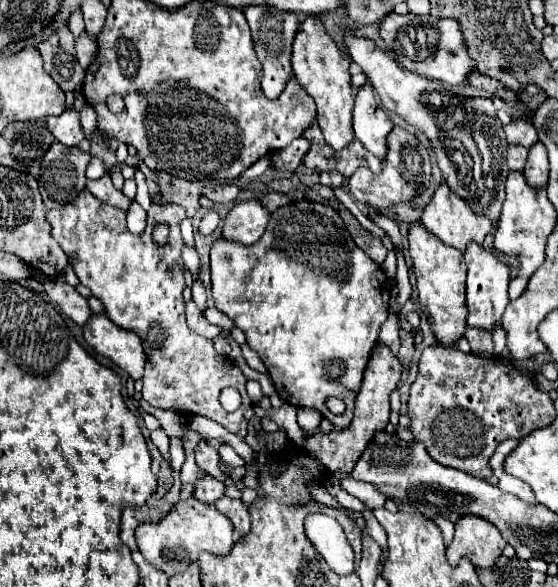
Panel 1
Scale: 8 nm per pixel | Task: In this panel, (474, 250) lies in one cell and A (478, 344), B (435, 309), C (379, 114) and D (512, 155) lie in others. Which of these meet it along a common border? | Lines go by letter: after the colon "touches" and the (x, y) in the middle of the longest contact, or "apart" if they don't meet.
A: touches (479, 328)
B: touches (465, 288)
C: apart
D: apart

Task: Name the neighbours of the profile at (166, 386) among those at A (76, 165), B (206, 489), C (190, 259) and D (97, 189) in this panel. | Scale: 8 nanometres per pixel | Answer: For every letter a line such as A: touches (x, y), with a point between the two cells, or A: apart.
A: touches (66, 203)
B: apart
C: touches (182, 257)
D: touches (102, 201)

